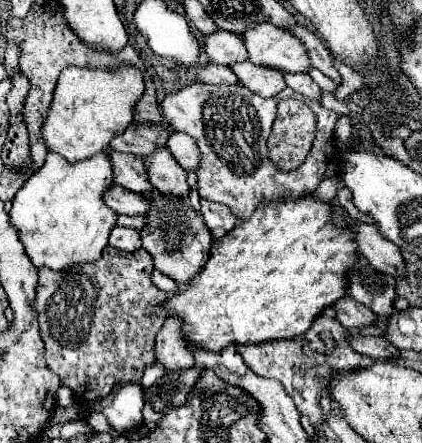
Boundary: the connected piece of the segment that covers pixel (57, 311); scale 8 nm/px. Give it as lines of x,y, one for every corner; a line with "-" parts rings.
108,246
100,260
88,264
74,264
64,270
38,270
36,310
40,318
40,332
46,346
46,362
52,372
60,376
60,382
68,386
80,400
96,400
108,396
116,382
140,382
144,368
156,360
154,338
164,322
162,300
170,298
170,292
158,290
150,274
154,272
152,256
144,248
136,252
124,252

